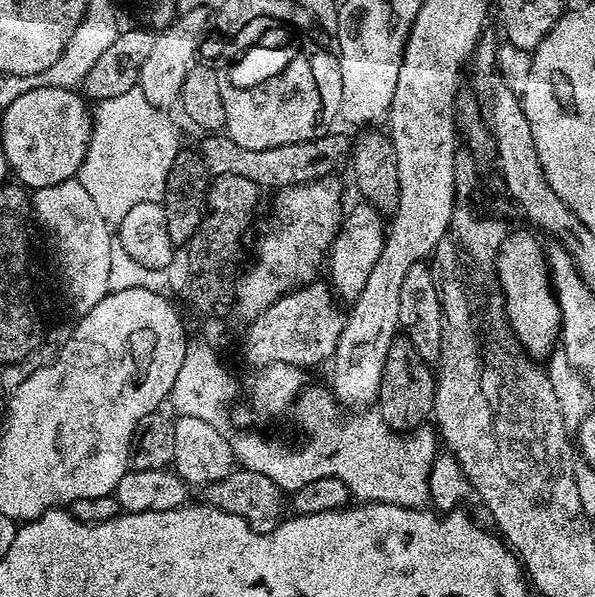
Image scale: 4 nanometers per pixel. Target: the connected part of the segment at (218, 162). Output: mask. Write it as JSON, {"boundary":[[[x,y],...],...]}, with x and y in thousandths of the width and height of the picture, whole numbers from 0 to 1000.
{"boundary":[[[351,223],[343,228],[334,258],[345,271],[346,288],[353,295],[393,293],[415,296],[434,317],[459,313],[494,313],[499,307],[528,307],[533,300],[550,300],[561,291],[560,285],[573,271],[585,268],[590,260],[590,240],[573,226],[548,223],[529,233],[518,233],[508,240],[484,240],[455,250],[430,253],[408,250],[395,243],[395,236],[378,223]]]}

